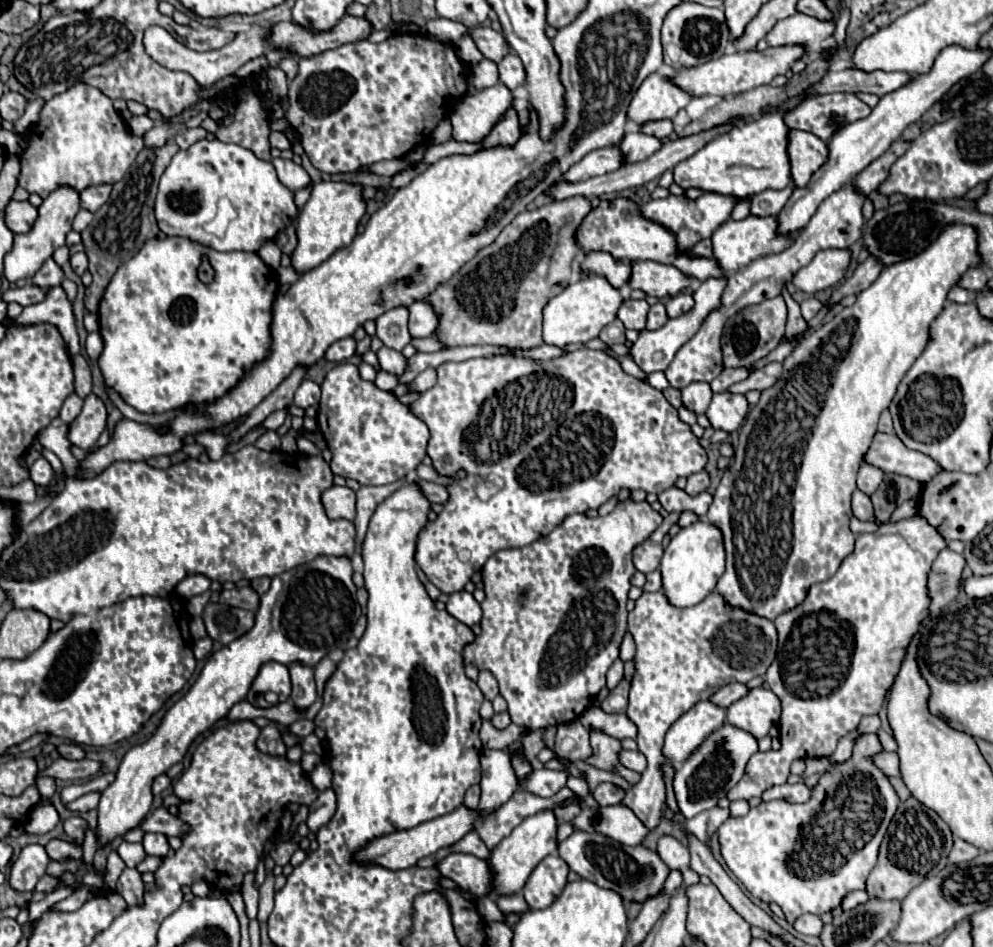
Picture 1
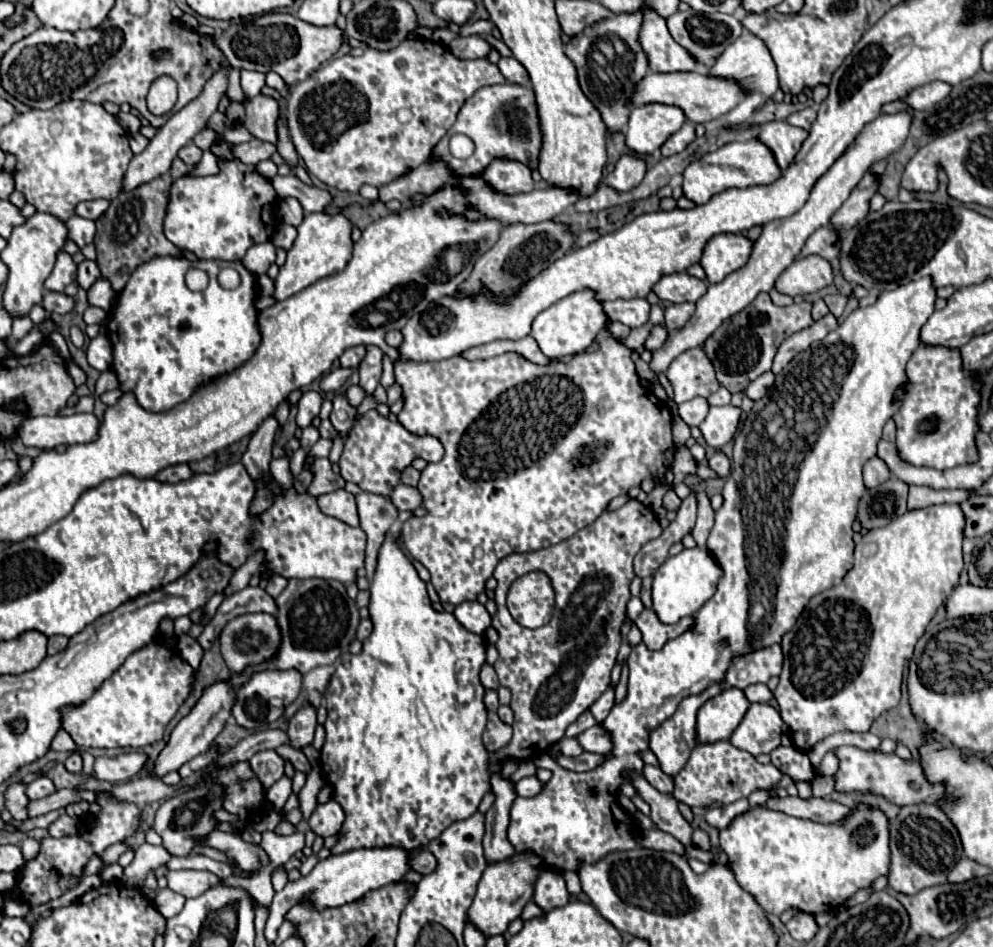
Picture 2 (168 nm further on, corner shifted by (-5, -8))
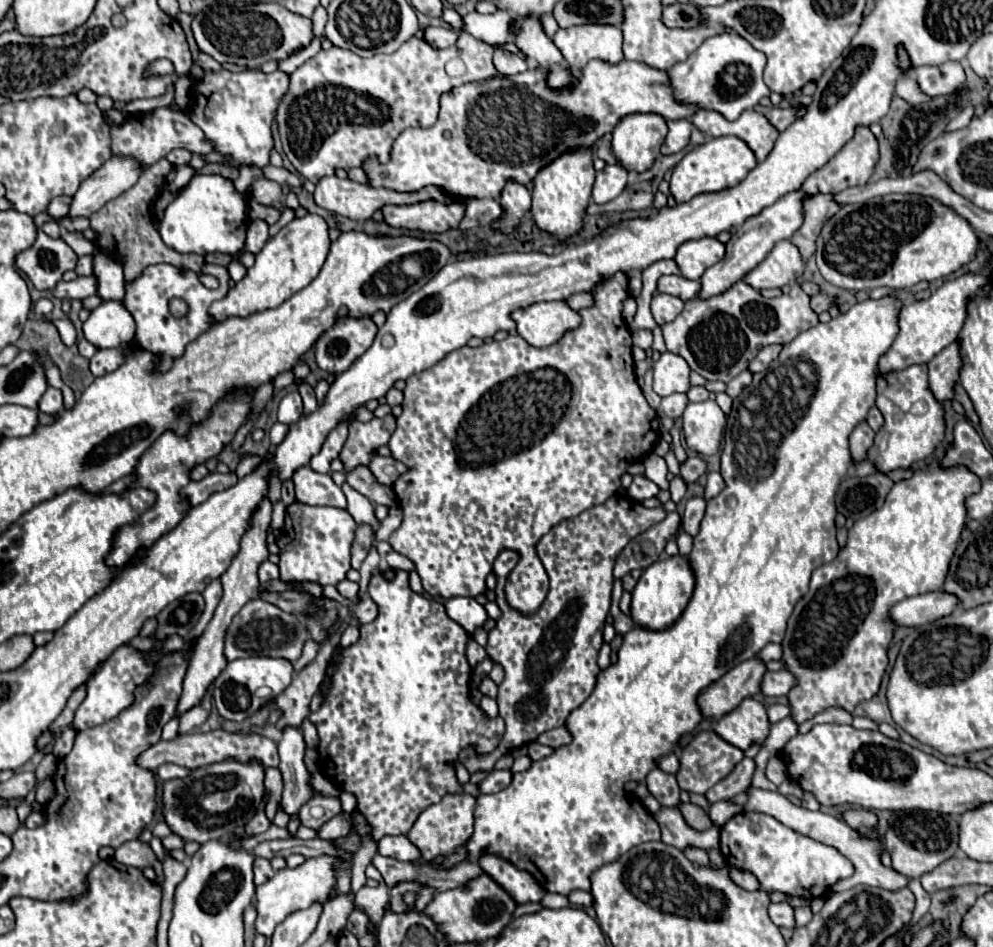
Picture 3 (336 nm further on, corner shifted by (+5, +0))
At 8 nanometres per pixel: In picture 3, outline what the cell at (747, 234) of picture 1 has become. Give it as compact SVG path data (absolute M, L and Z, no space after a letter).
M715 237L687 241L677 249L675 263L685 279L699 279L707 267L715 265L725 255L725 245Z

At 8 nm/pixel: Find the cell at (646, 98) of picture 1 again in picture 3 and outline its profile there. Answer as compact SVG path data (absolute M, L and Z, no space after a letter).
M653 113L629 115L613 131L613 155L627 171L649 171L665 137L667 123L663 117Z

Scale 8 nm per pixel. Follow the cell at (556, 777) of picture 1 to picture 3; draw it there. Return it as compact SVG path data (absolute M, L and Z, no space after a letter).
M493 769L481 783L477 783L479 793L487 795L487 793L497 793L501 789L505 789L511 781L511 771L497 771Z

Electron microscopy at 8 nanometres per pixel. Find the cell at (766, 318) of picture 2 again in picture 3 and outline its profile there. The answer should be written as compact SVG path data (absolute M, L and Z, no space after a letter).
M737 281L733 289L709 299L691 299L675 321L663 325L663 339L669 353L683 357L691 371L699 373L707 381L731 381L735 375L747 369L749 361L767 345L787 345L799 333L815 327L817 313L809 305L811 297L799 287L791 285L791 293L765 299L759 291L743 281Z

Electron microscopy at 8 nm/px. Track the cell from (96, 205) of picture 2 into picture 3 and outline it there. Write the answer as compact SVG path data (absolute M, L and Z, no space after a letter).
M53 197L53 201L49 203L49 209L47 209L47 215L51 215L53 219L65 217L69 211L69 203L71 203L71 197Z

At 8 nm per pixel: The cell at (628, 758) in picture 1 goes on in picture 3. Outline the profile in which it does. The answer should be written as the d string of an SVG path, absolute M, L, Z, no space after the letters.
M653 769L647 775L647 787L651 791L651 795L663 805L663 807L677 807L679 805L679 785L677 779L669 773L663 773L661 769Z

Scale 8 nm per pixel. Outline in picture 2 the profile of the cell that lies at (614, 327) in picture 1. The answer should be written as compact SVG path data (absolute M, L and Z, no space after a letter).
M615 321L615 323L609 323L607 325L607 331L611 333L611 337L613 339L617 339L617 341L621 341L621 339L625 339L627 335L629 335L629 327L625 327L623 323L619 323L619 321Z

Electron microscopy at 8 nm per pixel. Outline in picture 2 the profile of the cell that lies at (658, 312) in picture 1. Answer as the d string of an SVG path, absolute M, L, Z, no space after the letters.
M653 325L651 333L649 333L647 341L645 341L645 349L655 351L665 343L665 339L667 339L667 327L665 325Z

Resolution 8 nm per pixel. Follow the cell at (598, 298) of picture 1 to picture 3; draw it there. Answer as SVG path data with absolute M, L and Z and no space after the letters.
M565 301L533 303L513 311L511 317L517 323L517 333L533 347L549 347L567 329L575 329L581 323L579 313L569 309Z

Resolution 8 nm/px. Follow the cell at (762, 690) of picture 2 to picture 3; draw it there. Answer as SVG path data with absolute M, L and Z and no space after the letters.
M779 669L779 671L769 671L763 677L763 695L769 697L783 697L787 695L793 687L797 685L797 679L789 669Z

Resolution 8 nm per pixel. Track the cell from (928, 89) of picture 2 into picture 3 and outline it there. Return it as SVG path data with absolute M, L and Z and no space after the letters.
M947 61L945 65L923 65L917 67L917 81L923 93L949 95L965 85L965 69L959 61Z

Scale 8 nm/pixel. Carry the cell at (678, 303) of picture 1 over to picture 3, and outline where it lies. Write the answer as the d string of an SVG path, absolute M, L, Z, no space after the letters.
M665 293L653 295L651 313L653 313L653 319L657 321L657 325L665 325L665 323L673 321L681 311L683 311L683 301L679 297L665 295Z

